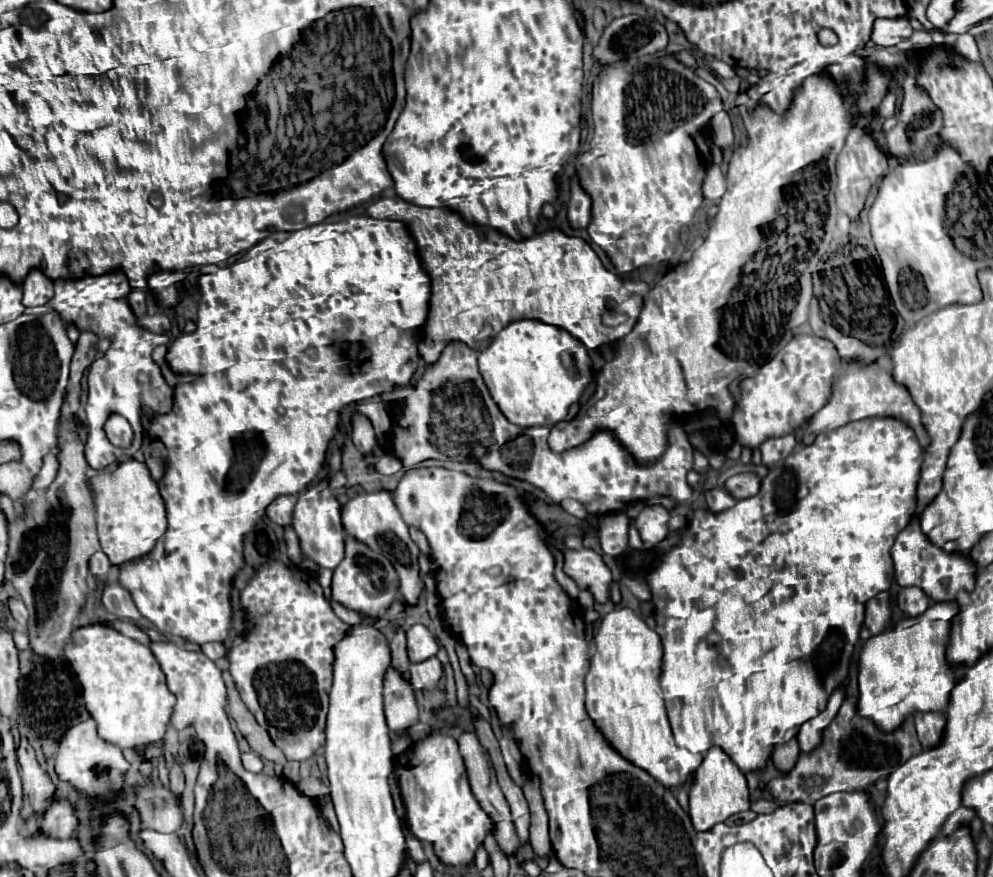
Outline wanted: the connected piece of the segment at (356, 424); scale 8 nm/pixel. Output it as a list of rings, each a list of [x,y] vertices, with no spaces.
[[[362,413],[352,415],[352,443],[360,453],[368,453],[376,447],[376,435],[372,423]]]

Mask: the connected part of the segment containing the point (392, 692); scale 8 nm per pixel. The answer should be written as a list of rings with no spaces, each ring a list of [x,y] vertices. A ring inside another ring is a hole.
[[[388,669],[384,679],[384,713],[386,725],[390,731],[400,731],[406,735],[406,729],[418,723],[418,707],[410,683],[402,679],[396,669]]]

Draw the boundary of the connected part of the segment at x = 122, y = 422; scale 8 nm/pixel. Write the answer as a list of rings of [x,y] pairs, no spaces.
[[[112,415],[108,421],[106,421],[106,435],[108,439],[116,445],[116,447],[130,447],[132,443],[132,437],[134,437],[134,431],[130,427],[130,423],[126,423],[126,419],[122,419],[120,415]]]

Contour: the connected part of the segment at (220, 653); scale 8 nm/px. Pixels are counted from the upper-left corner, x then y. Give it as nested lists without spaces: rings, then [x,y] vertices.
[[[206,643],[206,645],[202,645],[202,653],[204,653],[206,657],[210,657],[212,661],[216,661],[216,659],[224,657],[226,647],[224,647],[222,643]]]

